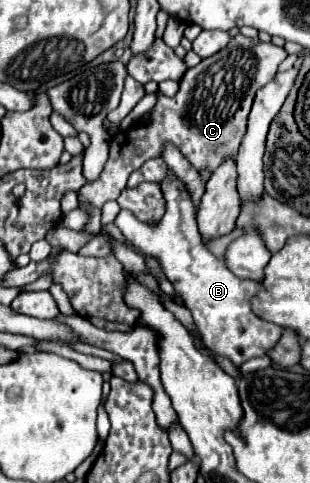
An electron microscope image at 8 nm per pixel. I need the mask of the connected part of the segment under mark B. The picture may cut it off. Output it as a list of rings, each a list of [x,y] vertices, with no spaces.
[[[170,171],[168,177],[162,181],[162,191],[166,199],[166,215],[156,227],[138,221],[130,211],[124,209],[120,209],[120,213],[116,215],[114,225],[138,251],[160,259],[166,277],[172,281],[174,289],[182,295],[202,335],[202,341],[210,351],[228,357],[236,367],[240,367],[252,357],[268,355],[268,351],[280,341],[284,327],[276,327],[274,323],[264,323],[264,319],[252,315],[252,295],[260,291],[260,283],[232,275],[226,263],[216,259],[200,243],[200,233],[196,227],[196,217],[190,197],[182,187],[182,183],[178,183]]]

